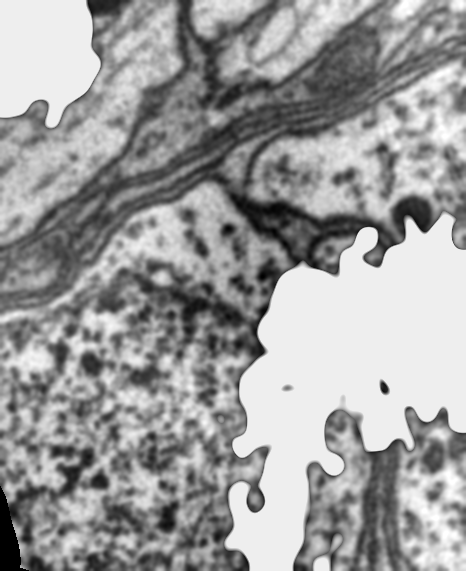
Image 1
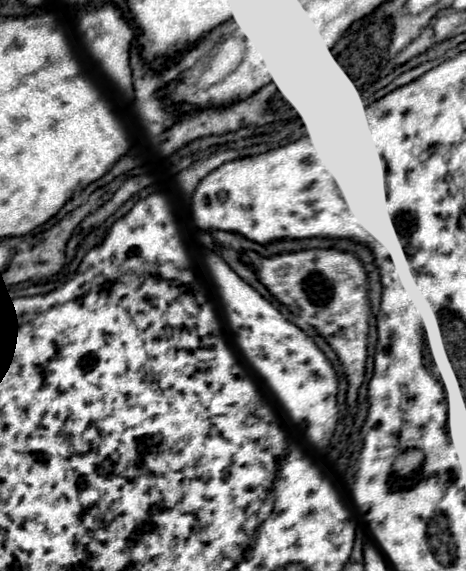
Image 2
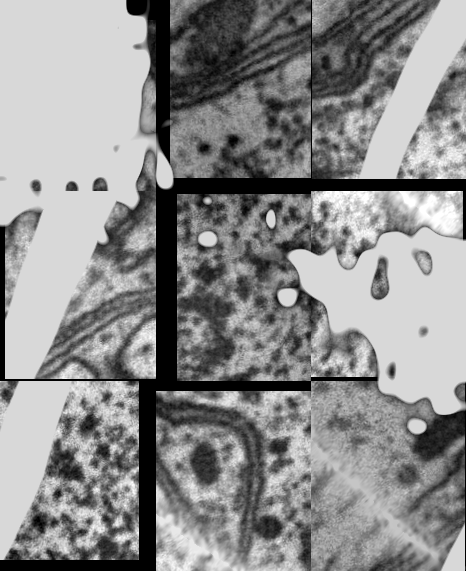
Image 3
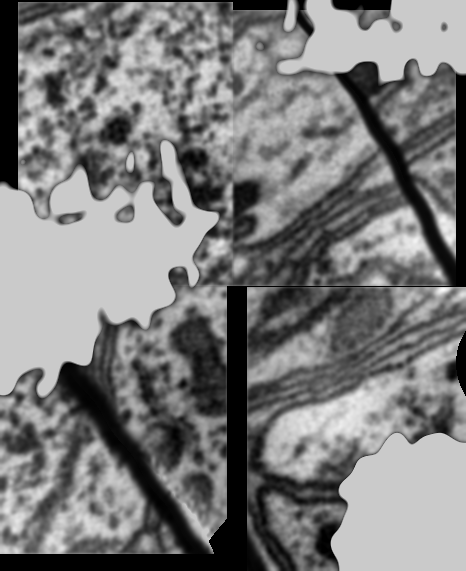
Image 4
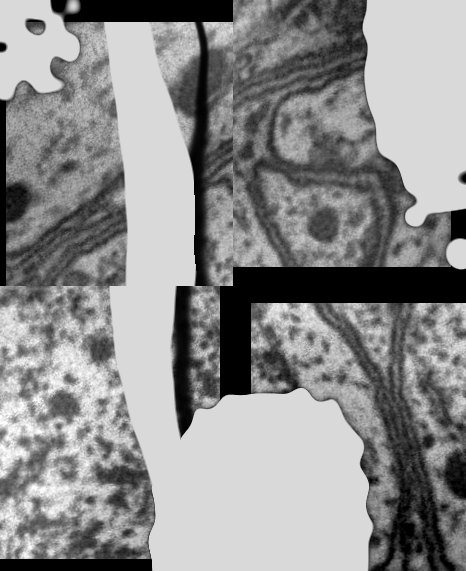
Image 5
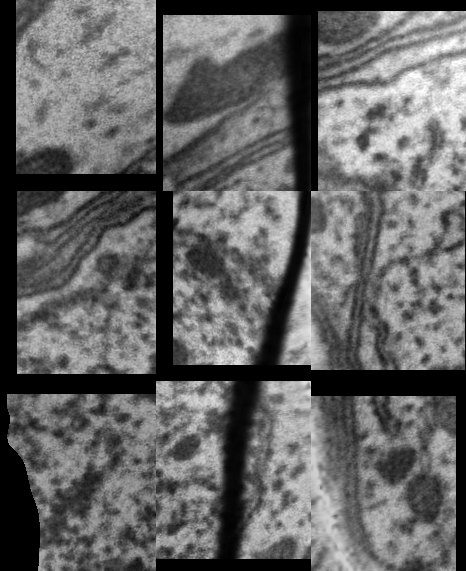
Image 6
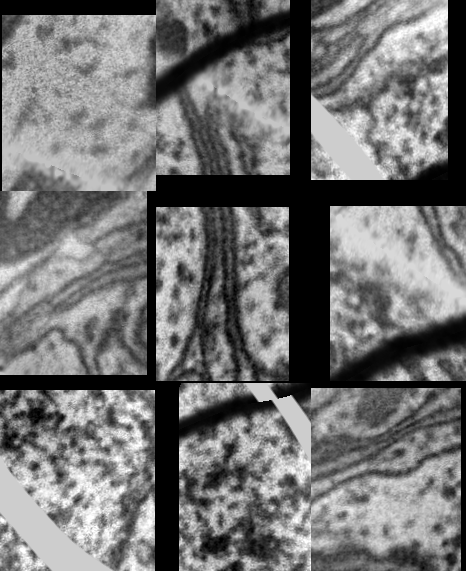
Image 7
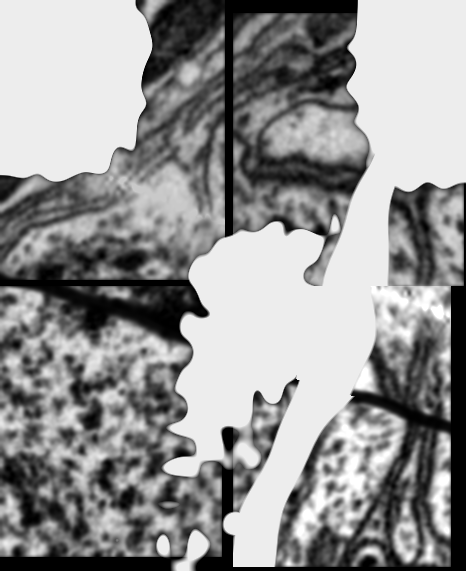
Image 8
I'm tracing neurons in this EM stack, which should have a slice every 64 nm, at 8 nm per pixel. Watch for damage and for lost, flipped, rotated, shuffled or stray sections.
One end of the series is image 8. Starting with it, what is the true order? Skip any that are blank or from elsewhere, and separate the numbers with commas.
8, 7, 6, 5, 4, 3, 2, 1

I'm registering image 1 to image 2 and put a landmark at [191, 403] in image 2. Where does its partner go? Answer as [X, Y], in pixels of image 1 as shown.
[193, 405]

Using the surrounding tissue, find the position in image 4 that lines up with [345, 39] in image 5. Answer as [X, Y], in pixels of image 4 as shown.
[350, 345]

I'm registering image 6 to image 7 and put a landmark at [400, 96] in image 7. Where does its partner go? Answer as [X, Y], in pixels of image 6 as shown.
[118, 286]

